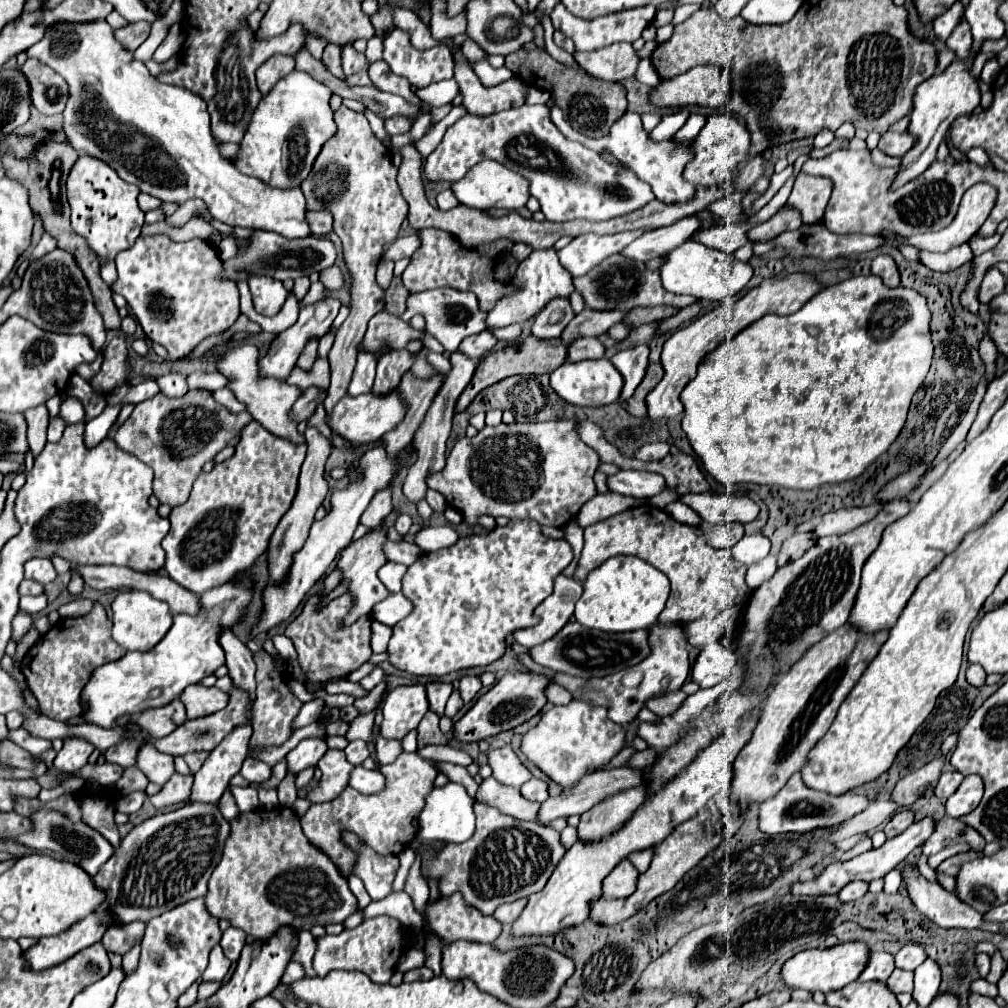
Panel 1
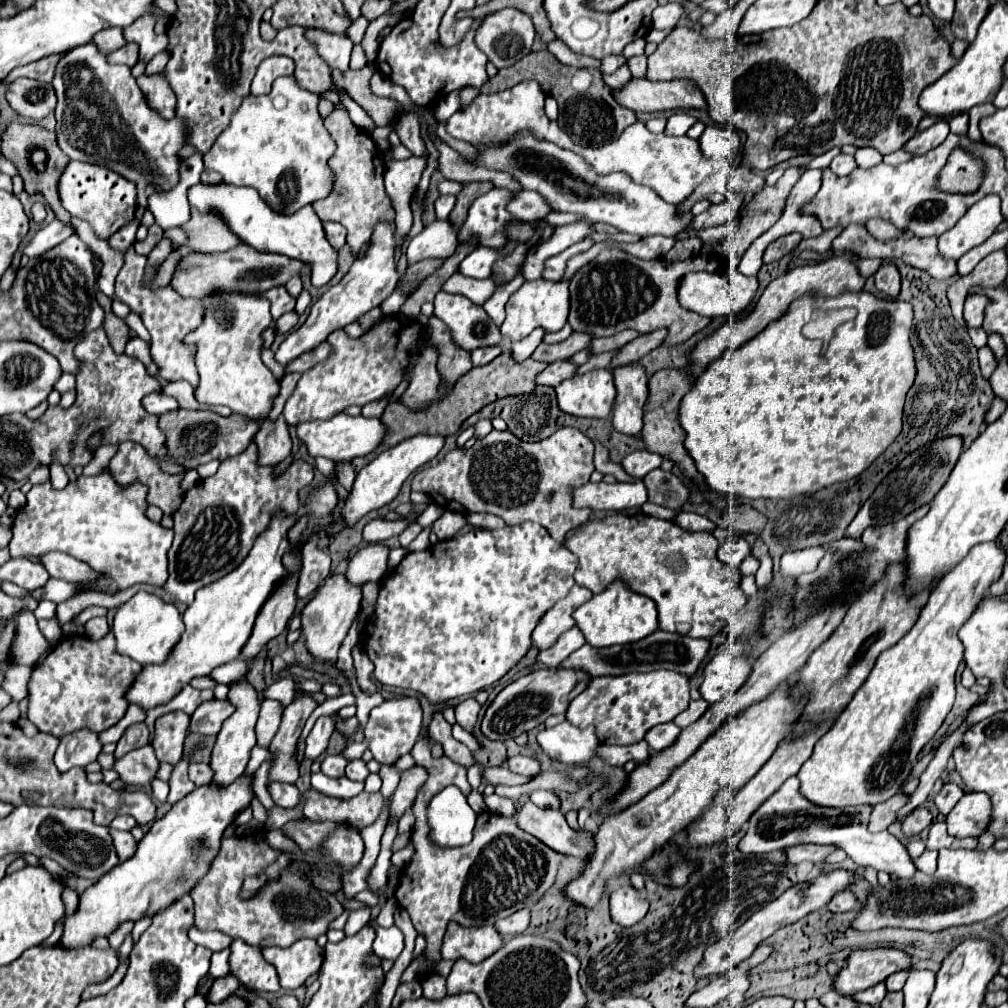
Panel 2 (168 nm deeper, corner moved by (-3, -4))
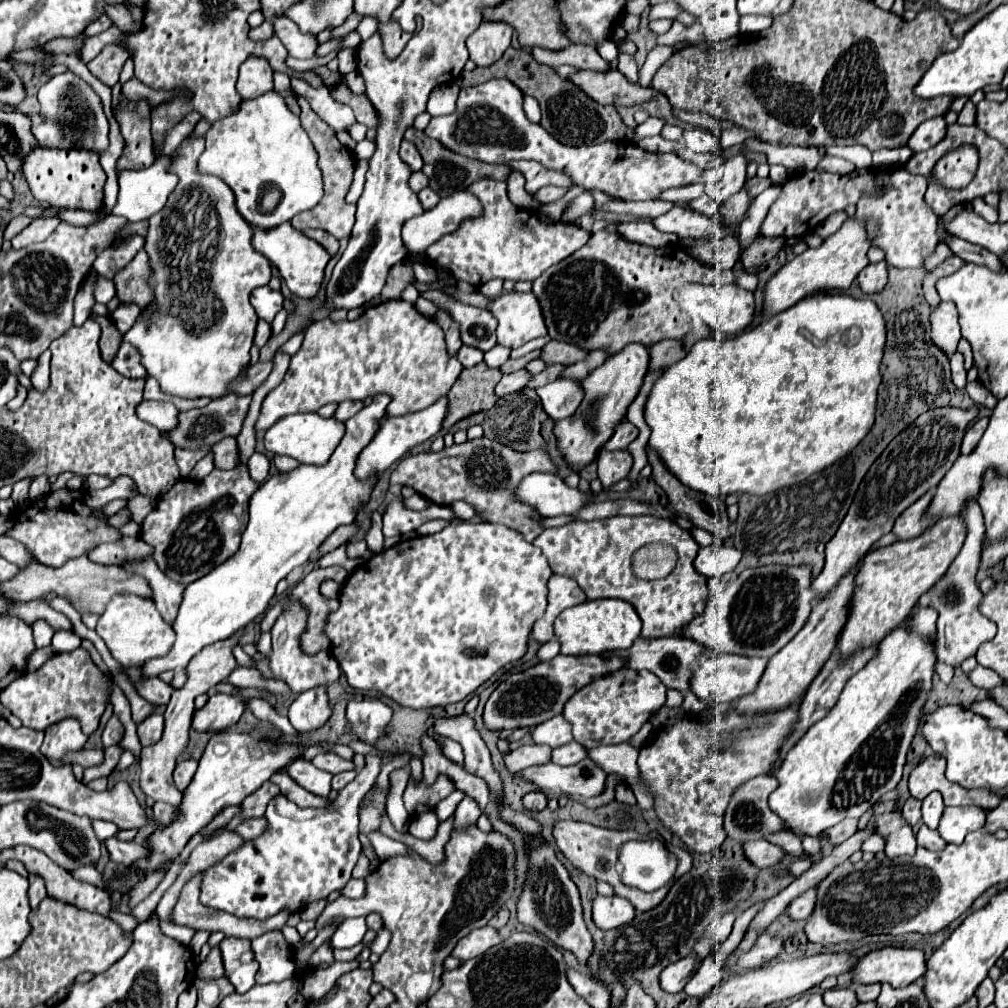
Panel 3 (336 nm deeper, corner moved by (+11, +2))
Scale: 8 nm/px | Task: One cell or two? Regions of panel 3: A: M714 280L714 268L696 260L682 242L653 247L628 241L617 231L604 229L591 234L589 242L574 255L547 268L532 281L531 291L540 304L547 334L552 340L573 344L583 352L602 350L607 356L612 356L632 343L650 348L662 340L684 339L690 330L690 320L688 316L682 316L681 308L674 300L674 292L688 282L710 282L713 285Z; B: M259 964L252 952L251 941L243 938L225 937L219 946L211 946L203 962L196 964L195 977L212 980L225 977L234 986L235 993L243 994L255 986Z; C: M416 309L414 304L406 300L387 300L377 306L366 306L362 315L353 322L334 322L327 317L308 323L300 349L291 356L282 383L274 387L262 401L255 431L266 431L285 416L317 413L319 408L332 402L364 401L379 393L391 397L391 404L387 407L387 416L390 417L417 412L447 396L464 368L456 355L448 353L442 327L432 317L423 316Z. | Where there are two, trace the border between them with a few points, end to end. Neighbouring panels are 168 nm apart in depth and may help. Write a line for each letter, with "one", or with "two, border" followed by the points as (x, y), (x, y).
A: one
B: two, border (219, 946), (222, 961), (224, 976)
C: one

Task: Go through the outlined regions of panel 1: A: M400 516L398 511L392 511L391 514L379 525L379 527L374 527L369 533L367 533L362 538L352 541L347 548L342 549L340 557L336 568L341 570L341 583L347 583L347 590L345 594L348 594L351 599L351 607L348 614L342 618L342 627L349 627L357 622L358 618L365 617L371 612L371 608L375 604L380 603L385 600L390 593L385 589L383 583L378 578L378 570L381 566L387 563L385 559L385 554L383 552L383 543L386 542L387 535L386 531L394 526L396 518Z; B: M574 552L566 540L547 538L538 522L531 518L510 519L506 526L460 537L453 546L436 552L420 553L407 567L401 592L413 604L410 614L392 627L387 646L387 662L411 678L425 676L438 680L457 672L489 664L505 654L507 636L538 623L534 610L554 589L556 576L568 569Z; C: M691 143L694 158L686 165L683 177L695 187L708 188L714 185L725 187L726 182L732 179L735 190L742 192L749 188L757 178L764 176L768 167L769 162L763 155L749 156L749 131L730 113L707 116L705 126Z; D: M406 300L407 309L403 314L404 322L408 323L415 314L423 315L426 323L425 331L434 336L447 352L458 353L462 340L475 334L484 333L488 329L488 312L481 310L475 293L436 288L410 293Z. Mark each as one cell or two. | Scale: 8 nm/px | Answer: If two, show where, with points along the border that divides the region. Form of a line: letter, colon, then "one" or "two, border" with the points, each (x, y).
A: one
B: one
C: one
D: one

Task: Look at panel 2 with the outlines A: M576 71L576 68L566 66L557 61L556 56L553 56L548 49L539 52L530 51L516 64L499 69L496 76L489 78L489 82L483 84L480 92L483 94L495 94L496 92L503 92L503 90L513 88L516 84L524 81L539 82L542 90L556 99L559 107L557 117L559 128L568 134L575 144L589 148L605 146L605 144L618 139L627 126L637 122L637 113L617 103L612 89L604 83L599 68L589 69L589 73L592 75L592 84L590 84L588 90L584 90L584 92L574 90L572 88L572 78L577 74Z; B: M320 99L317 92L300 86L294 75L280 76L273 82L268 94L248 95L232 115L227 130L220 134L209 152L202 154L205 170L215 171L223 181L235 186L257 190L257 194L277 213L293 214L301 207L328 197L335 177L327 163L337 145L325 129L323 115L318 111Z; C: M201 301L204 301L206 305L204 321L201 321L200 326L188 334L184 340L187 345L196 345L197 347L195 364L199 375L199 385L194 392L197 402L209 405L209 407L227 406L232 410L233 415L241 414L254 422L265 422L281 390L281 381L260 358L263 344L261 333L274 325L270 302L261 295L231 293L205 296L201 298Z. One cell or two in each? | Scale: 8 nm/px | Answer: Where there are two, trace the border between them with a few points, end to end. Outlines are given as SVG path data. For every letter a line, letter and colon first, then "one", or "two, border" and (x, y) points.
A: one
B: one
C: one

